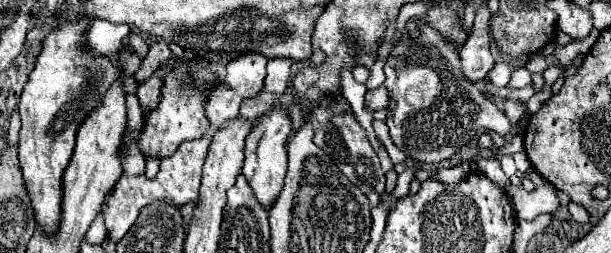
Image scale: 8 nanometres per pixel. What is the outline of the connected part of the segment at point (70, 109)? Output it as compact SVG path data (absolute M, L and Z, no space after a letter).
M81 16L77 22L63 22L43 38L41 54L37 56L35 68L29 74L17 106L23 122L19 132L21 170L27 192L33 200L37 224L47 234L57 232L61 218L61 178L75 148L75 134L121 74L109 56L91 54L85 48L85 32L89 24L91 18Z

